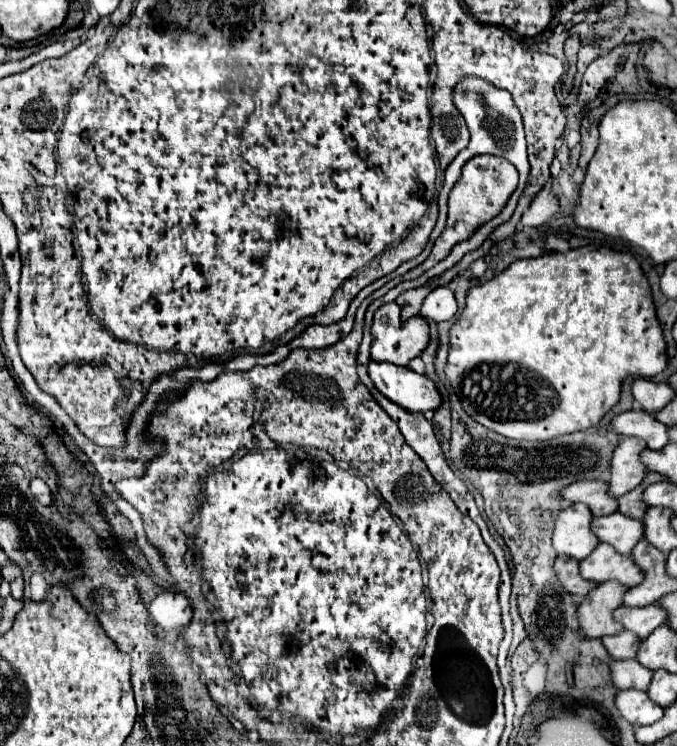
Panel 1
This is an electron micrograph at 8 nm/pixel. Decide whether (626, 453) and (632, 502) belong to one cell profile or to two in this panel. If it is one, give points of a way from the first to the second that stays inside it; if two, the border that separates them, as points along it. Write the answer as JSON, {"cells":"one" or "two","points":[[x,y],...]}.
{"cells":"two","points":[[618,498],[621,497],[621,495],[626,495],[627,493],[629,493],[629,491],[635,490],[635,487],[638,487],[646,479],[648,472]]}

